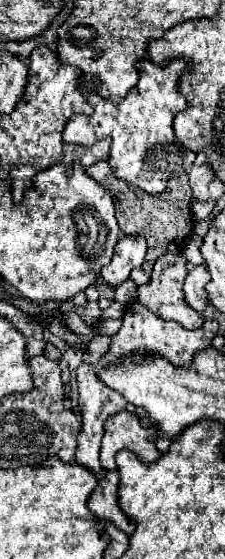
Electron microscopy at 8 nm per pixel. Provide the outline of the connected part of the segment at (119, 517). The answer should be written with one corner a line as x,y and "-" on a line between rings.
108,471
98,487
94,489
94,493
88,499
88,507
90,511
94,511
100,519
106,519
110,523
114,523
120,531
124,531
126,535
132,535
136,529
136,523
120,509
118,505
118,471

